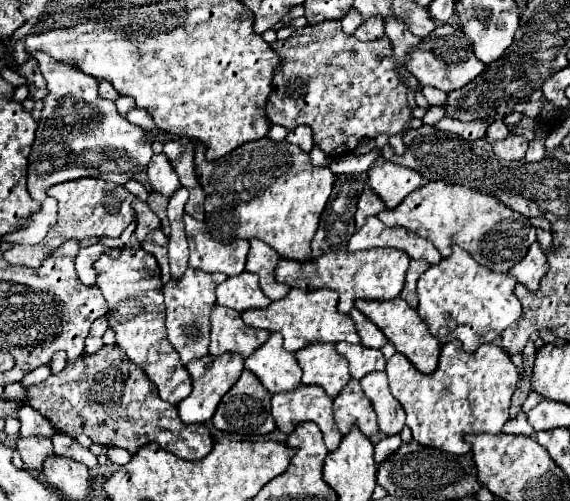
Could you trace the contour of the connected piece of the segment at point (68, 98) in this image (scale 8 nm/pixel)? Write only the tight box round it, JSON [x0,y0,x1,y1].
[28,52,154,202]

